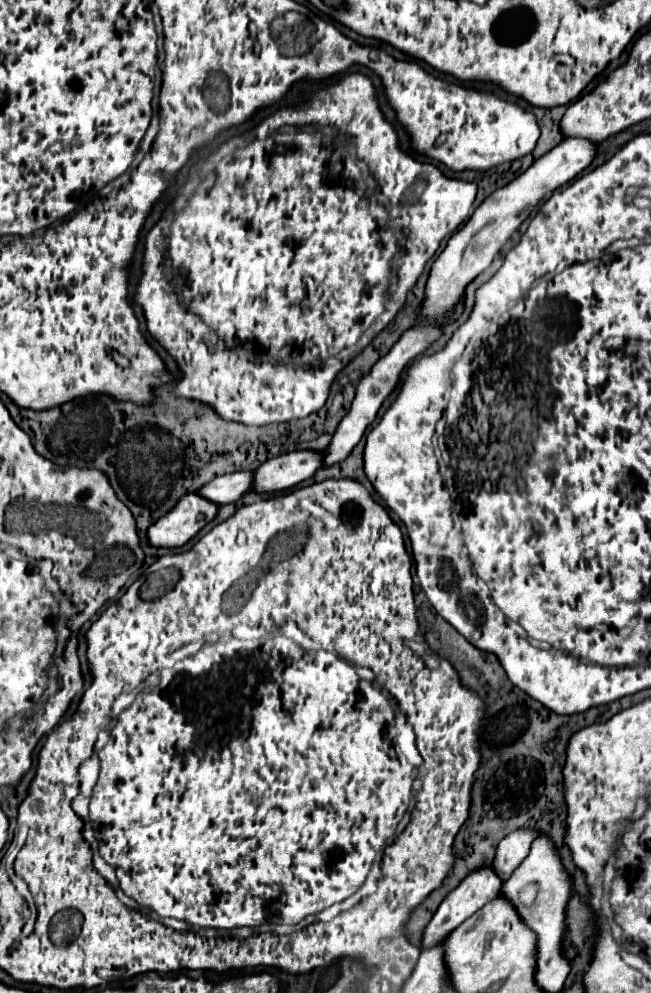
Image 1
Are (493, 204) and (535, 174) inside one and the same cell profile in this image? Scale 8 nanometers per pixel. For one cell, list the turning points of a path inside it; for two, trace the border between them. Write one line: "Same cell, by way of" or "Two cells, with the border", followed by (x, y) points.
Same cell, by way of (517, 200)

